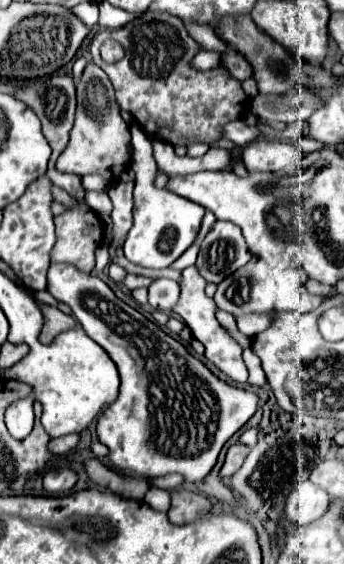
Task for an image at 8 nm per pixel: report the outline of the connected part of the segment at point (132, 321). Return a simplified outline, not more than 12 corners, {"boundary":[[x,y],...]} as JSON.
{"boundary":[[92,273],[48,291],[136,361],[96,425],[114,467],[204,479],[258,395]]}

